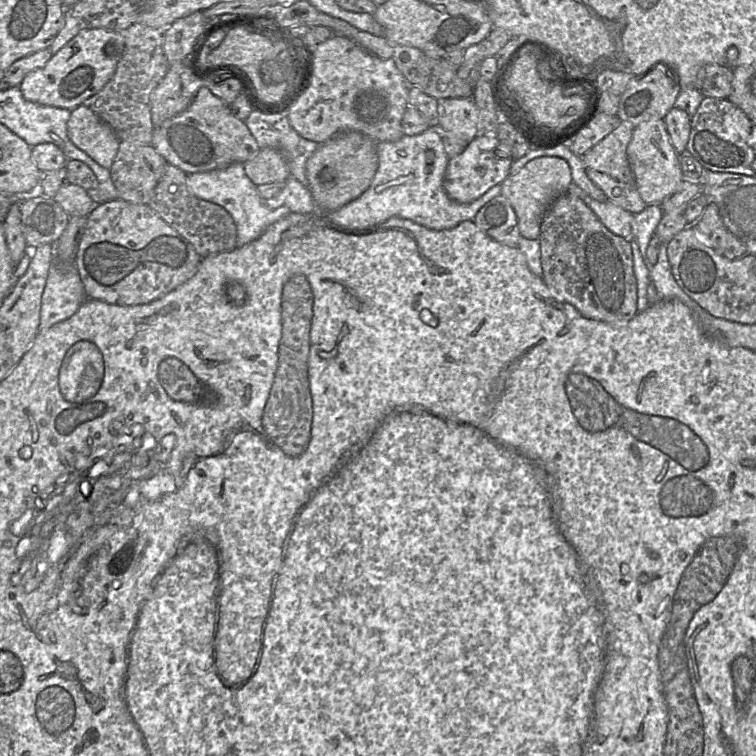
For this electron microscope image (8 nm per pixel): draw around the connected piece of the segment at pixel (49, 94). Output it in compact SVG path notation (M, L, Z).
M83 29L48 60L45 66L27 73L19 88L29 101L73 110L97 94L113 77L125 49L119 31Z

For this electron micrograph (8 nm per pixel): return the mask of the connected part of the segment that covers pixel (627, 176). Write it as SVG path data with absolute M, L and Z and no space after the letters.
M621 121L611 133L593 146L582 157L582 160L589 179L604 192L610 201L632 214L638 214L647 207L647 204L643 201L637 189L627 157L627 148L634 128L635 126L630 122Z

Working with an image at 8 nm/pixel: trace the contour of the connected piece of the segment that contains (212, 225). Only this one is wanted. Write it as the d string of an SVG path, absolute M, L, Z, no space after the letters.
M167 163L148 206L187 239L201 258L235 249L237 227L230 213L216 203L194 196L186 184L186 178L185 171Z

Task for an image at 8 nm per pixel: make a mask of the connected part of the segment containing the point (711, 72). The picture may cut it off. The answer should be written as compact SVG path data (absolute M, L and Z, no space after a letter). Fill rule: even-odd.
M718 64L703 66L697 77L697 89L704 97L728 98L732 91L733 69Z

